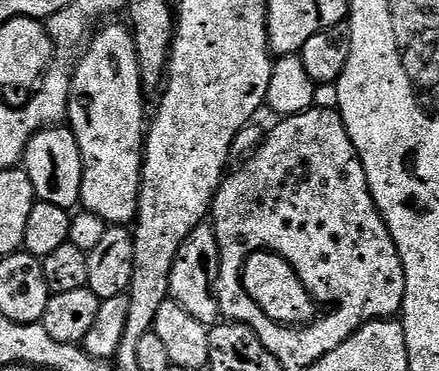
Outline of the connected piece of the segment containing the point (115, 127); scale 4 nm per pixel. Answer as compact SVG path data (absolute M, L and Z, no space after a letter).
M108 26L96 39L91 39L92 47L84 54L84 59L80 62L76 74L72 78L72 97L70 99L70 128L76 134L76 139L80 145L80 151L84 157L84 179L82 180L82 192L80 193L80 206L89 214L96 214L104 219L105 223L113 226L128 226L135 223L136 213L140 207L140 180L144 169L144 143L146 141L146 118L144 122L144 81L140 75L140 60L136 51L136 41L132 38L131 29L124 26Z

